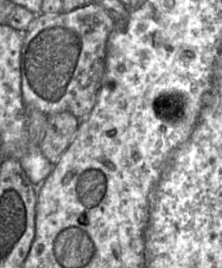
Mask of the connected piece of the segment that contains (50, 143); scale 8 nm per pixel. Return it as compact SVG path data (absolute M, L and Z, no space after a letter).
M70 112L48 116L40 149L52 164L55 165L68 148L78 130L79 124L80 120Z

